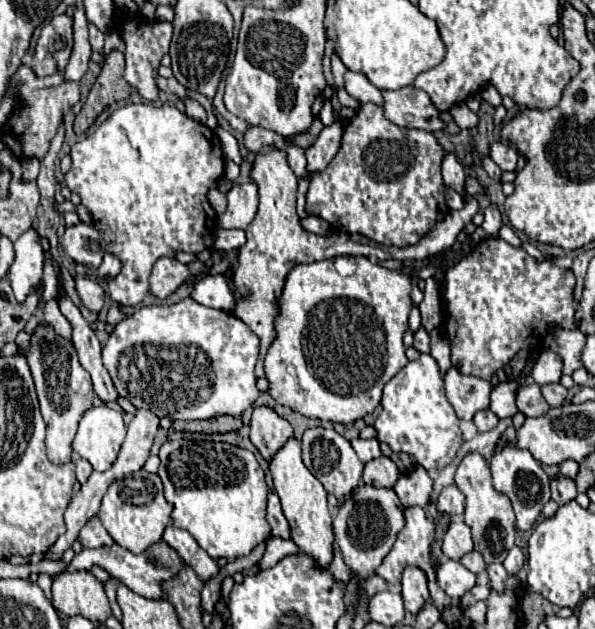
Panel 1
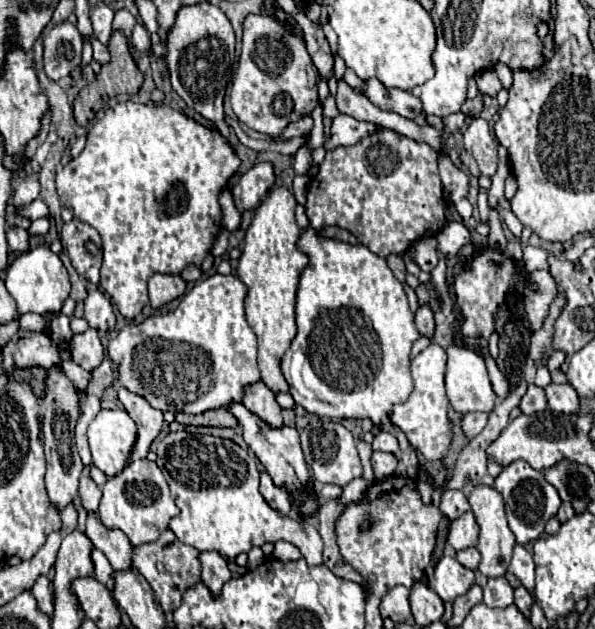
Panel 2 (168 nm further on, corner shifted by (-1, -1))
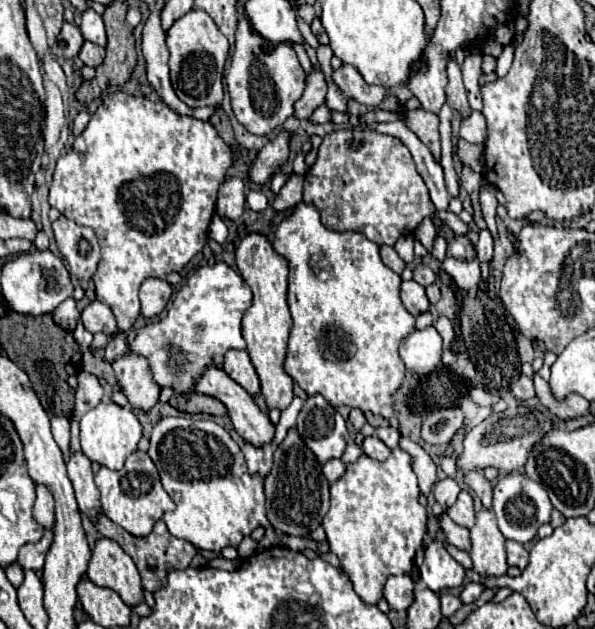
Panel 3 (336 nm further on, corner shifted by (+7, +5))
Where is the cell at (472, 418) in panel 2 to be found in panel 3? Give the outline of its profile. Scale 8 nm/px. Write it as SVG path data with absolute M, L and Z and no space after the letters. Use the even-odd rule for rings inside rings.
M460 406L430 412L422 424L422 438L430 444L448 444L464 426L464 412Z

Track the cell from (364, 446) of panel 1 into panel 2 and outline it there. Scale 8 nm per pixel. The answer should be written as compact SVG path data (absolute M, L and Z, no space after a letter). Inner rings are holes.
M380 432L374 438L372 448L374 450L382 450L382 452L396 452L398 450L398 440L392 434L388 434L388 432Z

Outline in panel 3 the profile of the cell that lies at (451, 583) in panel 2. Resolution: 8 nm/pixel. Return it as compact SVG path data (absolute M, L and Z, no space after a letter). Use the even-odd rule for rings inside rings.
M434 540L426 548L426 558L420 568L422 582L434 590L440 592L444 588L456 588L464 582L464 568L458 564L442 546L440 540Z

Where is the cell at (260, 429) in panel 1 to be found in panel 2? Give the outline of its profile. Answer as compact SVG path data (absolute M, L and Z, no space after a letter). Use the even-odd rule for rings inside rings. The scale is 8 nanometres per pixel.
M262 380L244 386L242 404L268 424L274 424L274 428L282 426L282 416L280 416L282 408L276 402L276 394Z

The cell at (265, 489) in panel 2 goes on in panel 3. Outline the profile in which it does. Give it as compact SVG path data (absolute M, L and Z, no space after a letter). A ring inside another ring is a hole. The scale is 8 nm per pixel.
M246 444L242 448L242 452L244 452L250 474L258 474L260 478L266 478L266 474L270 474L270 466L274 466L274 462L272 462L272 446L254 448L252 444Z

